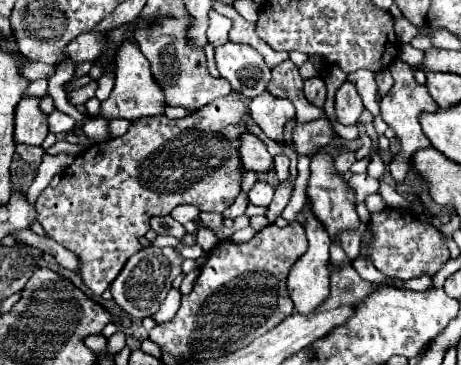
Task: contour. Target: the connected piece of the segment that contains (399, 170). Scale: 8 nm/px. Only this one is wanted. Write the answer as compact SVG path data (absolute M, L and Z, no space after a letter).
M398 59L392 66L389 67L389 70L394 78L394 86L392 90L382 98L380 102L380 110L382 110L382 120L396 130L396 136L400 138L402 142L402 150L394 156L394 160L390 162L388 170L392 174L392 178L396 182L404 182L406 174L408 174L408 162L414 154L414 150L420 150L420 148L428 148L430 146L430 140L424 136L422 128L420 128L420 114L424 112L436 112L438 106L436 102L432 100L432 96L428 94L426 86L420 86L416 80L414 80L414 70L412 66L409 66L407 63Z

